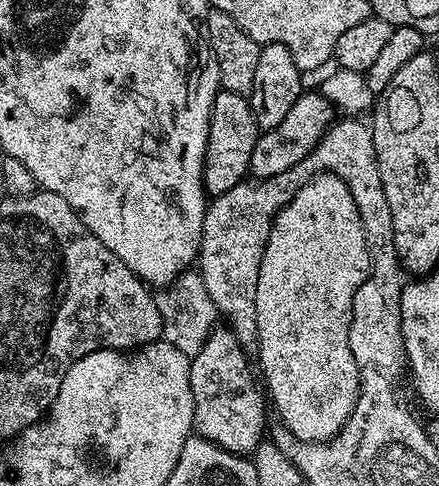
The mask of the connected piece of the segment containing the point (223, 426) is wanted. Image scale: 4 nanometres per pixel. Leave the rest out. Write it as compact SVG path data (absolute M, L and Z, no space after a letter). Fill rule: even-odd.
M217 327L209 340L202 343L199 353L190 360L189 374L193 396L193 433L232 453L249 455L266 436L267 401L259 385L257 390L245 357L248 357L247 351L237 342L232 329Z

